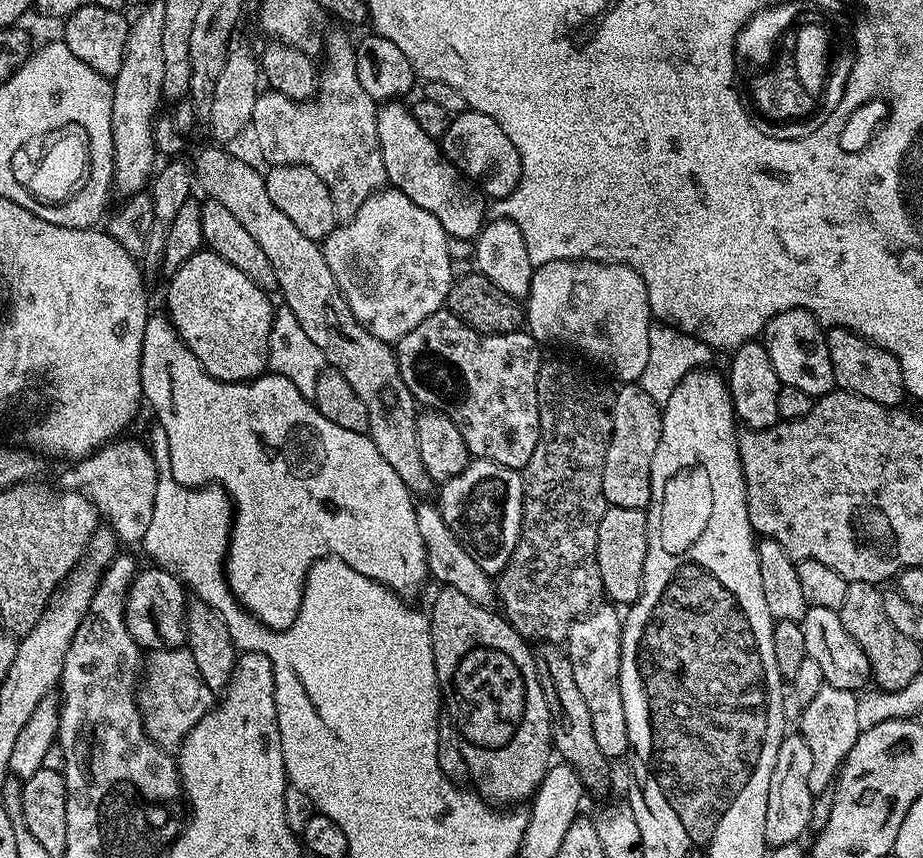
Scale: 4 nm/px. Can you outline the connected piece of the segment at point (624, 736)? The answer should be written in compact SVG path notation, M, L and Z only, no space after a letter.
M600 602L592 611L573 622L566 641L570 667L574 670L574 683L578 685L582 699L590 710L590 722L594 738L598 741L598 750L602 750L602 754L609 758L627 757L630 752L630 734L626 730L626 710L622 706L620 689L623 625L621 613L615 607L611 603Z

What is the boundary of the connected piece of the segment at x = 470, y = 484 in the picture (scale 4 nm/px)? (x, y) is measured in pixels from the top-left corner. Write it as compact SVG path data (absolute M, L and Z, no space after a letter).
M479 458L469 459L466 470L439 485L438 511L458 542L489 574L499 574L510 562L520 537L524 482L515 468Z

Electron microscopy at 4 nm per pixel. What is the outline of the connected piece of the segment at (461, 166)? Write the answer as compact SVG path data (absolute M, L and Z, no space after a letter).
M471 110L453 115L448 121L446 134L438 143L445 158L460 171L461 176L479 185L485 197L493 201L504 200L518 186L522 174L520 155L514 142L506 138L502 126L498 126L494 118Z

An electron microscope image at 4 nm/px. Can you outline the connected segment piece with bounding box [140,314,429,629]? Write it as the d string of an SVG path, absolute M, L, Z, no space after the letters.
M152 314L149 315L146 322L146 334L142 334L140 390L147 407L149 404L153 414L160 419L160 428L164 431L165 438L168 439L166 458L170 462L172 477L187 488L216 485L227 492L228 498L232 502L234 515L232 517L232 537L228 540L228 559L224 562L224 577L228 579L228 589L236 595L236 601L268 628L279 629L282 624L280 621L280 588L284 592L303 593L304 579L308 577L310 566L316 560L325 558L341 560L346 562L346 566L358 570L358 574L366 574L366 578L377 580L380 584L401 594L409 594L408 592L414 591L423 580L429 579L426 546L416 517L417 505L412 504L413 493L408 491L402 478L398 478L398 473L392 469L390 462L386 462L386 458L382 458L382 454L378 454L378 446L374 446L371 436L363 432L345 430L343 426L330 422L330 418L322 418L315 403L307 400L298 390L298 386L294 386L294 382L290 382L290 378L265 374L242 384L223 384L221 380L214 379L200 365L198 358L194 358L194 354L184 345L184 339L176 333L176 328L167 315Z

